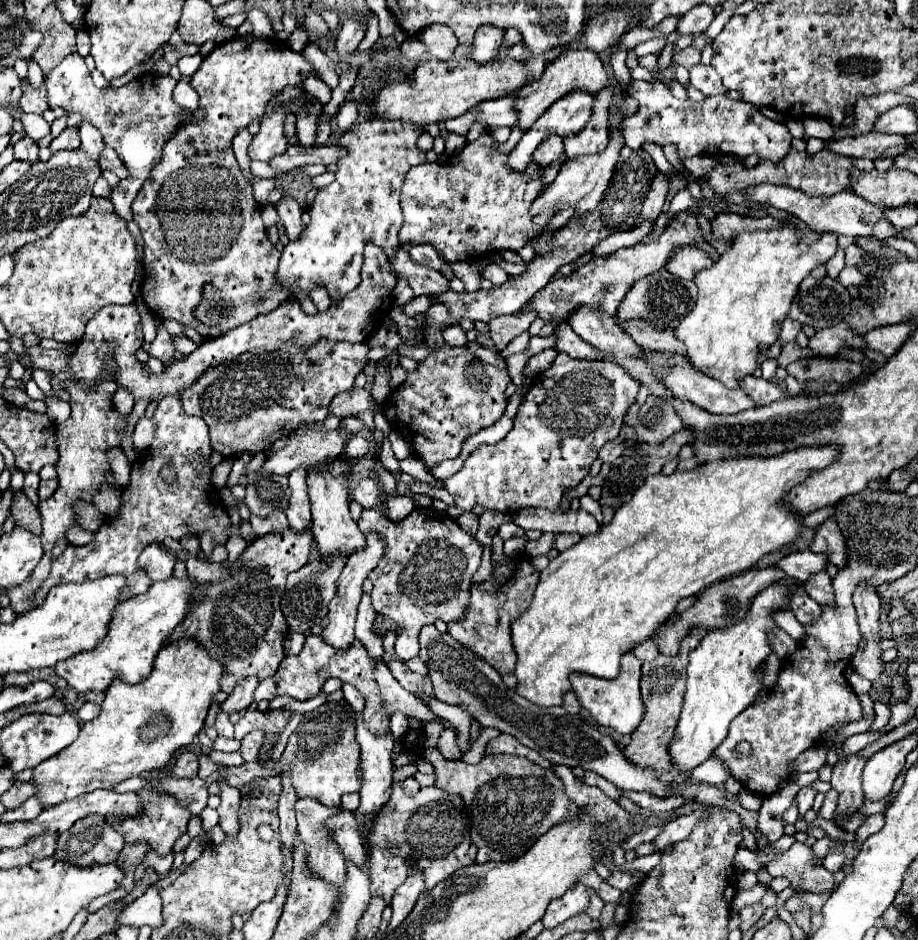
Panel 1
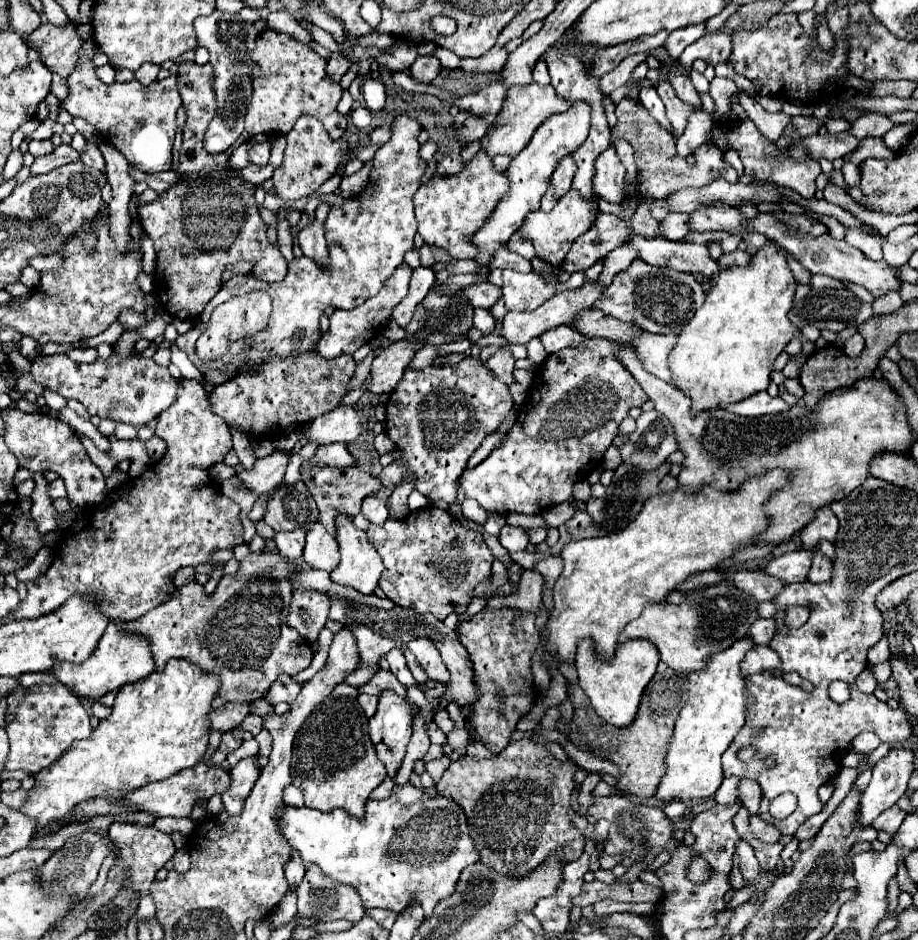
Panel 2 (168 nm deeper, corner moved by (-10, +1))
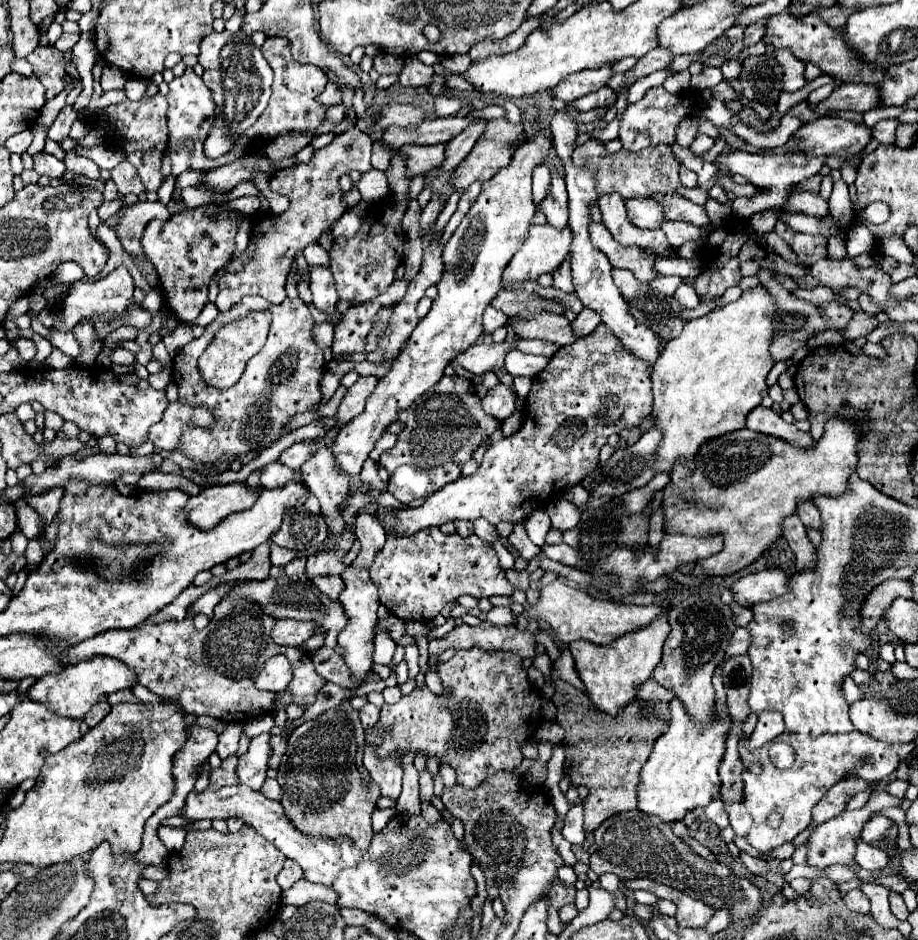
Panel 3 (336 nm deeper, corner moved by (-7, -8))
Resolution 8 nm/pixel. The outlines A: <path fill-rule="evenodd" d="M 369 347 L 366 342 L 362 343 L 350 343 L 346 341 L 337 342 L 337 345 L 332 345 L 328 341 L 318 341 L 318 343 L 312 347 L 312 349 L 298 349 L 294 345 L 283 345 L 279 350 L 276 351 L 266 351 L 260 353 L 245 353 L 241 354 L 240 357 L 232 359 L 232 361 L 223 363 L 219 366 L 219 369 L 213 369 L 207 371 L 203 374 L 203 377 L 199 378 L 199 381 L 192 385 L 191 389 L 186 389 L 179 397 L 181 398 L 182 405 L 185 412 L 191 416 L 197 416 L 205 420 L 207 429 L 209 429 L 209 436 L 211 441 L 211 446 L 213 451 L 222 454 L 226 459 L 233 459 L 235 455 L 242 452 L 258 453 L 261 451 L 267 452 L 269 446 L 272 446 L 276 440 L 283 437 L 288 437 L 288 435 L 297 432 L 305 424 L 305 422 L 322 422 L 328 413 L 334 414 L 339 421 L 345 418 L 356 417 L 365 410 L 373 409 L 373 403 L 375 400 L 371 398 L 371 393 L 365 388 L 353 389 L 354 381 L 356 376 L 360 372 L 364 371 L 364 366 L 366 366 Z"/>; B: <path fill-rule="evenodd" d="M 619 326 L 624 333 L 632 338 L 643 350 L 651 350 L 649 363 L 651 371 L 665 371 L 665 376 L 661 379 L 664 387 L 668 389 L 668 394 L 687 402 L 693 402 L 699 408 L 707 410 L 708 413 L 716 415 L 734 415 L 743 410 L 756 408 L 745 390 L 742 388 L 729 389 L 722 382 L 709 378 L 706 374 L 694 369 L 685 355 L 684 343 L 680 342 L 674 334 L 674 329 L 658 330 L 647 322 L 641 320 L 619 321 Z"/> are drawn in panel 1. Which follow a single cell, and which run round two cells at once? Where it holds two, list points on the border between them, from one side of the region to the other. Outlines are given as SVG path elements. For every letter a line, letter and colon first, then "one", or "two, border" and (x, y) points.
A: two, border (352, 389), (339, 392), (328, 403), (329, 412)
B: two, border (651, 353), (653, 351), (671, 351), (684, 355)

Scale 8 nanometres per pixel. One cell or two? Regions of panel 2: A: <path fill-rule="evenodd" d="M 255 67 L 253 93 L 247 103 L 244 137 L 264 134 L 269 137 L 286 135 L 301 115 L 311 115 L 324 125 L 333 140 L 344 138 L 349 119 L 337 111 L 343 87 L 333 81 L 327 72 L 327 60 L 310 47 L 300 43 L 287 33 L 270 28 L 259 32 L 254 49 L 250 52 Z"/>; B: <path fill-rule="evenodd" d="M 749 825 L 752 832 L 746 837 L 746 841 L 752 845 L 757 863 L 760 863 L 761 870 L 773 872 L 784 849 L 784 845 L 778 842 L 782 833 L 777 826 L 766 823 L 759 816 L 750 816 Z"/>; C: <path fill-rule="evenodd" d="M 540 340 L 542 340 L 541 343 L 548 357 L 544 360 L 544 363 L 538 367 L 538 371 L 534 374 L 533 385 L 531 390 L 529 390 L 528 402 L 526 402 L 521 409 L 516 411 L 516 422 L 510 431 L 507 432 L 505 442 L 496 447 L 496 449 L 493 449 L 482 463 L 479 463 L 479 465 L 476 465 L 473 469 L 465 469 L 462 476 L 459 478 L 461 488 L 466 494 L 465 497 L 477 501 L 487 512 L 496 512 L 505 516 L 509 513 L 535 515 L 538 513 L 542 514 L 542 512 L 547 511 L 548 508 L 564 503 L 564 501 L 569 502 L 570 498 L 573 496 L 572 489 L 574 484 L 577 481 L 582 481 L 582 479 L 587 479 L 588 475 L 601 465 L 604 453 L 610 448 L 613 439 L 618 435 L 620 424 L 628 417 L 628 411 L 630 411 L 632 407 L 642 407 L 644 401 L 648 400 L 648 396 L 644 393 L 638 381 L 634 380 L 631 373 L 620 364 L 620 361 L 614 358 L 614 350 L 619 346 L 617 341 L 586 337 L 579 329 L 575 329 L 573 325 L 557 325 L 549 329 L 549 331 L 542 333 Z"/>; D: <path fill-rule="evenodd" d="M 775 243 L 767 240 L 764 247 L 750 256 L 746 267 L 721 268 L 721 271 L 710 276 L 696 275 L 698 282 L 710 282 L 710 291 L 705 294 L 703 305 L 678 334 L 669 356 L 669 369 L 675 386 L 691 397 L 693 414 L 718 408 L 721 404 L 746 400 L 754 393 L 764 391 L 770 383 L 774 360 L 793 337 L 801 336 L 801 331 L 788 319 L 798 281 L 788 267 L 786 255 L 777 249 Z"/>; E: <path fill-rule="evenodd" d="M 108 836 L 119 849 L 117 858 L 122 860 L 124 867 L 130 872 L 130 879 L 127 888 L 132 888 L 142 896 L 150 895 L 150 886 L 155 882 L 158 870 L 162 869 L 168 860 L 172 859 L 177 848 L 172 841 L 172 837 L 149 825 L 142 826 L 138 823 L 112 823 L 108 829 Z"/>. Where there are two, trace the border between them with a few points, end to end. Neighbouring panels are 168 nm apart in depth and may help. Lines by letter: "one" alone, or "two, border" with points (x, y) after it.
A: one
B: two, border (751, 833), (764, 842), (778, 843)
C: two, border (588, 337), (581, 345), (566, 347), (548, 356)
D: one
E: one

